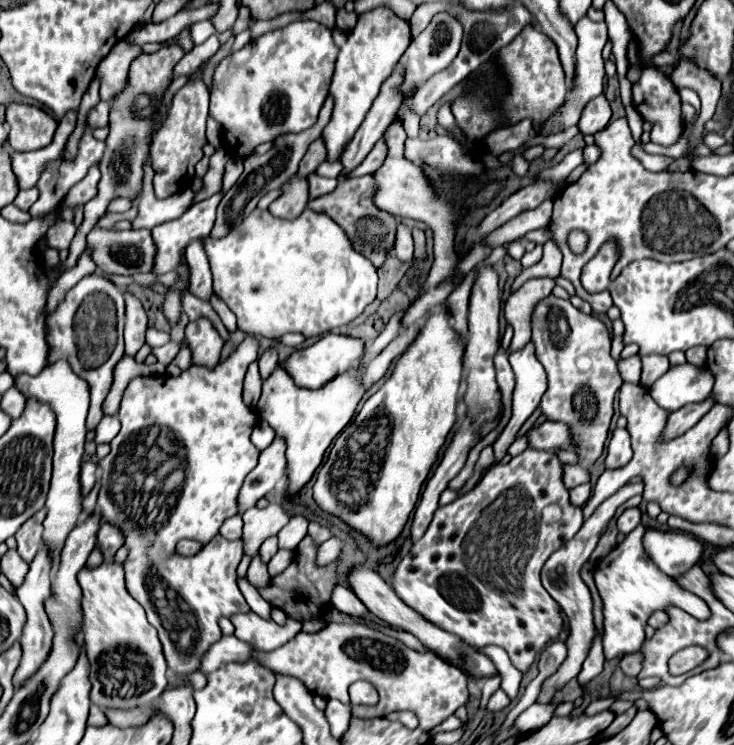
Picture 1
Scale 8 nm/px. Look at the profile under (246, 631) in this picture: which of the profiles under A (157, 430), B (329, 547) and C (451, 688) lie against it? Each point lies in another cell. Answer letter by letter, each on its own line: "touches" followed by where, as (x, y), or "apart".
A: touches (239, 612)
B: apart
C: touches (263, 649)

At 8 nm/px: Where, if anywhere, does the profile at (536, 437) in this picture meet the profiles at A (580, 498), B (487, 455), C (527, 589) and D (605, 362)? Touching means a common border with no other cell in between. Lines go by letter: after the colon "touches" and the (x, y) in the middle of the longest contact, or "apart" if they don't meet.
A: apart
B: apart
C: touches (541, 449)
D: touches (564, 425)

